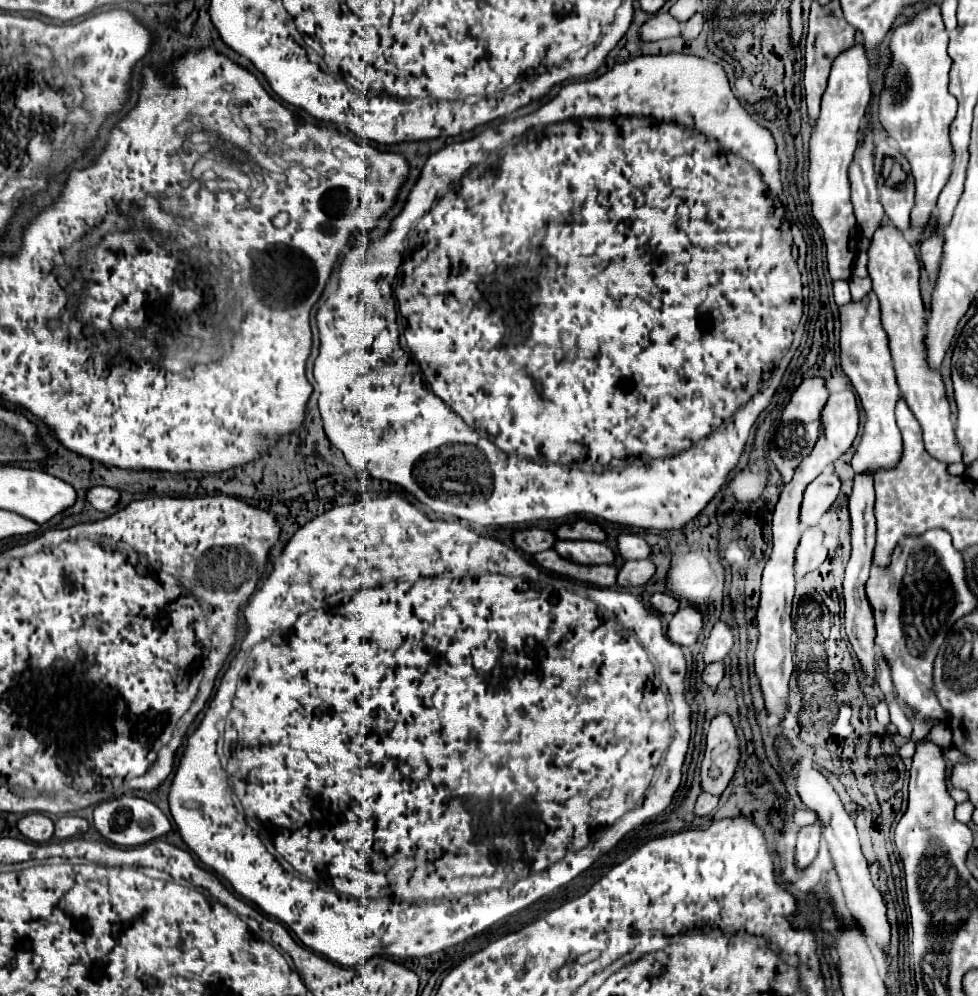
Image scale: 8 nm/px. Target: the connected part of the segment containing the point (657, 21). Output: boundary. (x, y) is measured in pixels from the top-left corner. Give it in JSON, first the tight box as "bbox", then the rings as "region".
{"bbox":[638,13,682,41],"region":[[[656,13],[640,27],[638,35],[642,41],[660,41],[666,37],[680,35],[680,29],[682,29],[682,25],[676,23],[676,19],[672,19],[672,15]]]}

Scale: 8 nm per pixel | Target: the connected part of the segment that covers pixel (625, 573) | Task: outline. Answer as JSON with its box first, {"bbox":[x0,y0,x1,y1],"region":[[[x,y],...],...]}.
{"bbox":[616,559,656,587],"region":[[[642,559],[642,561],[624,561],[624,565],[620,567],[620,571],[616,575],[616,583],[620,587],[644,585],[654,575],[654,571],[656,569],[654,569],[654,565],[648,559]]]}

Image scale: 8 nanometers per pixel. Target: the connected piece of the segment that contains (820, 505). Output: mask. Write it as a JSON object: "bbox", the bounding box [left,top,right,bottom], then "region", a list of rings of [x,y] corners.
{"bbox":[800,469,840,527],"region":[[[828,469],[818,475],[804,491],[802,505],[800,505],[800,525],[814,527],[826,509],[834,503],[840,491],[840,479]]]}

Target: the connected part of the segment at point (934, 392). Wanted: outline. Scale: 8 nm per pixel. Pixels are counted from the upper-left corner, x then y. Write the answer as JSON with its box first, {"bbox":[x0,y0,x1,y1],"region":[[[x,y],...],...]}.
{"bbox":[868,217,962,463],"region":[[[888,217],[882,219],[878,231],[874,233],[868,249],[868,273],[874,283],[874,291],[880,301],[880,313],[882,313],[882,325],[890,339],[890,353],[894,359],[896,379],[902,391],[902,397],[906,399],[910,411],[918,419],[922,427],[924,447],[926,451],[942,461],[942,463],[962,463],[962,447],[956,443],[954,425],[950,419],[950,405],[946,399],[944,383],[940,379],[940,373],[930,369],[924,361],[924,321],[926,311],[920,299],[918,289],[918,277],[920,267],[918,259],[914,255],[912,245],[906,241],[904,233],[892,227]]]}

